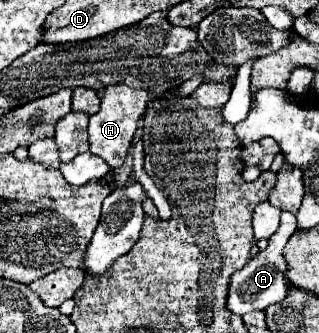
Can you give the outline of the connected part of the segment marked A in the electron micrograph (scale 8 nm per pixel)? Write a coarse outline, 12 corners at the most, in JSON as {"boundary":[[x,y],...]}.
{"boundary":[[291,212],[263,252],[231,276],[227,308],[243,316],[291,290],[281,254],[297,228]]}

